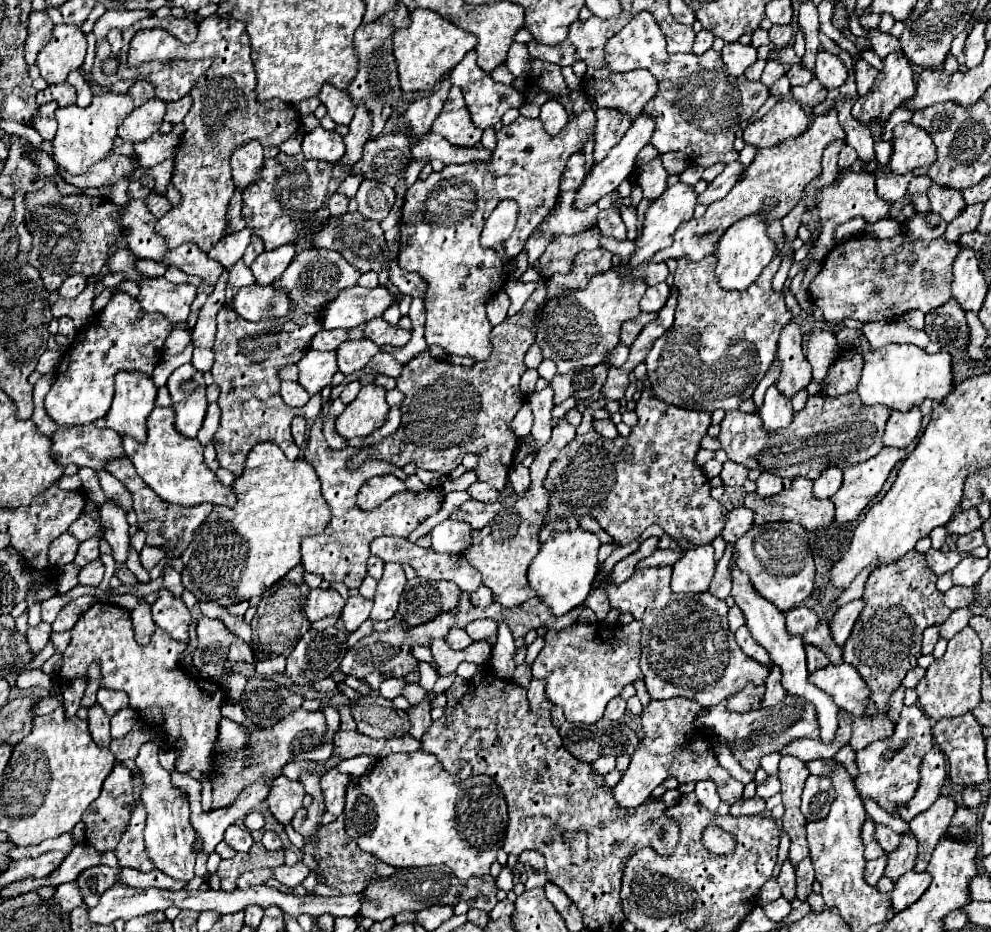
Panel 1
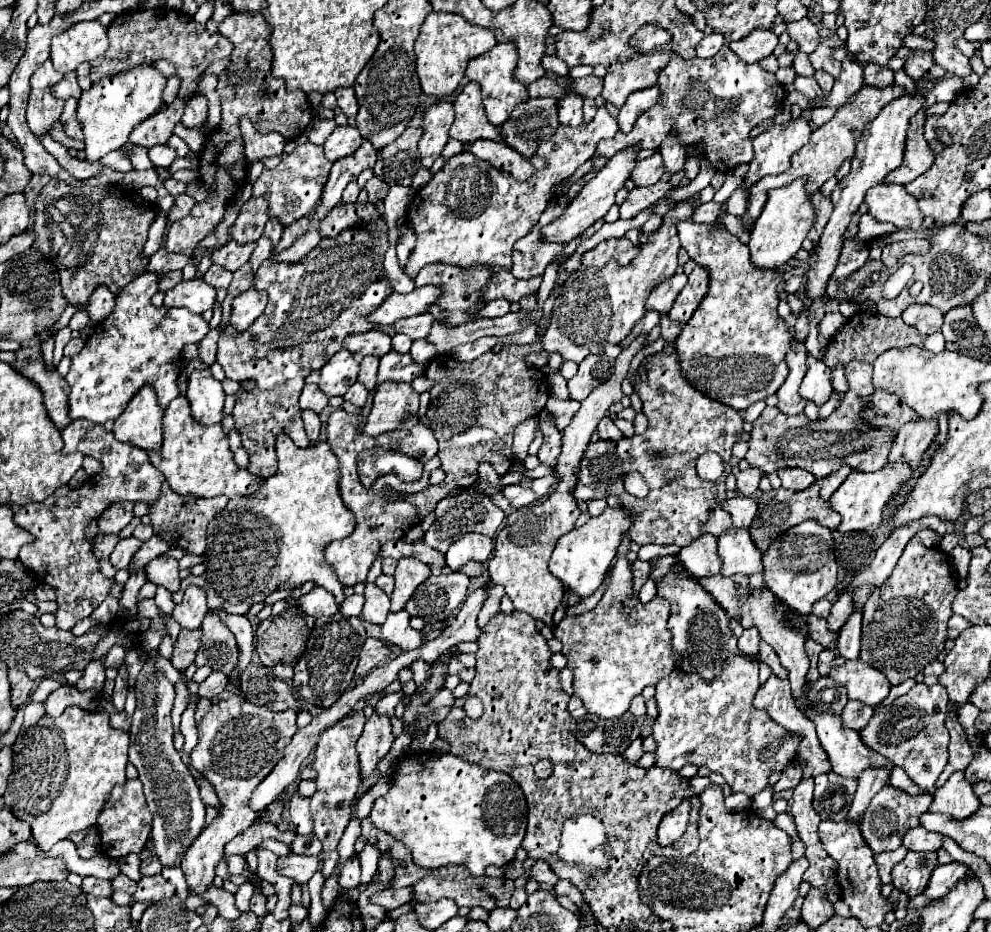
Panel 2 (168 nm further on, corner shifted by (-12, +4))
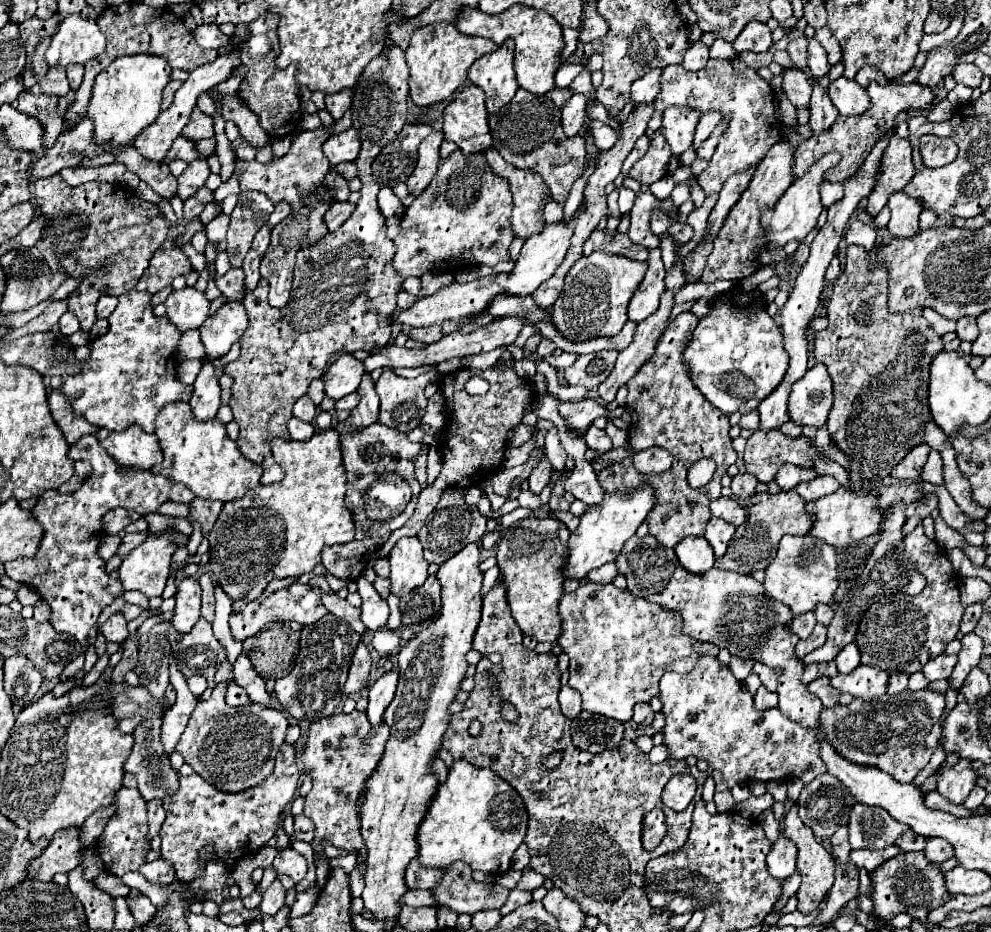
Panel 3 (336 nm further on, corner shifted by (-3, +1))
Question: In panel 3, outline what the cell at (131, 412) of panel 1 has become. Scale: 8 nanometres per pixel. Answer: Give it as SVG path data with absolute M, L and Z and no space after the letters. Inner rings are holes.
M133 425L123 433L113 431L101 441L101 447L115 459L119 467L127 469L151 469L163 461L163 451L157 437L145 433L139 425Z

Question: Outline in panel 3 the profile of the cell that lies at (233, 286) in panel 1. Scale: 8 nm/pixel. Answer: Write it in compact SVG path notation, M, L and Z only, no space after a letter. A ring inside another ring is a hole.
M265 225L265 227L255 235L255 239L253 239L253 249L255 249L259 255L263 255L263 253L267 251L267 247L269 247L269 237L271 237L271 227L269 227L269 225Z

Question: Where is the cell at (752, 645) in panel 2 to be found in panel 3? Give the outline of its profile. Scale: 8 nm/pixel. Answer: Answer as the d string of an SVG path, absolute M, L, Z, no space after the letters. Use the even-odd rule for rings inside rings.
M731 657L731 667L729 667L729 669L733 671L733 675L735 675L739 681L745 681L747 675L751 673L751 669L753 669L753 661L743 661L743 659L739 659L739 657Z

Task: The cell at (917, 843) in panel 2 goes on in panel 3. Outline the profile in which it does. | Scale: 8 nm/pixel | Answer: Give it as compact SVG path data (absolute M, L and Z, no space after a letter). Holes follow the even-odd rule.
M927 839L929 845L925 845L925 857L933 863L941 863L953 857L953 847L945 843L943 839Z

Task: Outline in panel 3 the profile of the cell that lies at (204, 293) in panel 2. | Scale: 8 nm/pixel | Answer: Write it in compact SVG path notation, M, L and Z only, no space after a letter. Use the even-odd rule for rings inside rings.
M185 287L181 291L173 291L167 301L167 319L179 329L199 329L201 323L209 317L209 301L205 293L197 291L195 287Z

